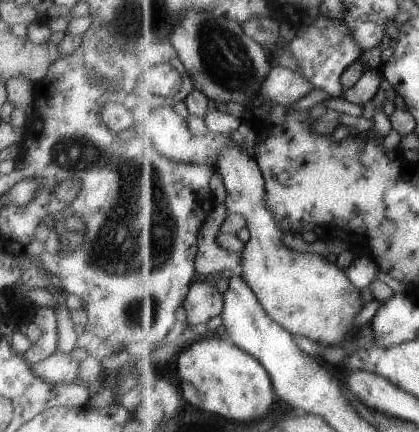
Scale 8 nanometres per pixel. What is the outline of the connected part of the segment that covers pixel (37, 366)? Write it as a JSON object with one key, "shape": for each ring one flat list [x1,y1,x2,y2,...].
{"shape":[[55,350,50,357,31,363,31,369,41,379,54,384,70,384,79,381,80,363,73,355]]}

